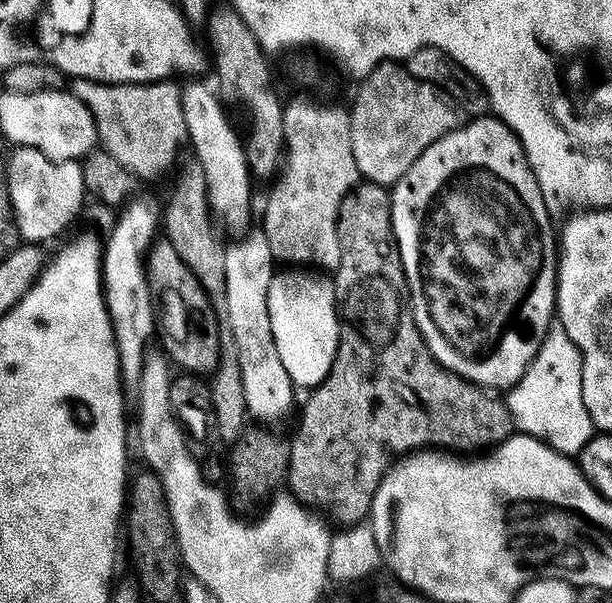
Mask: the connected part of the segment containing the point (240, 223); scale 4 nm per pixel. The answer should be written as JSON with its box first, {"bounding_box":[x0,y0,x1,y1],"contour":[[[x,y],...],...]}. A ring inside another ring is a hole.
{"bounding_box":[181,80,253,232],"contour":[[[187,80],[184,81],[187,83],[182,83],[181,86],[181,108],[184,109],[187,125],[185,138],[187,142],[191,141],[191,146],[195,149],[194,161],[202,168],[207,181],[207,199],[211,205],[212,215],[218,219],[224,231],[227,229],[243,232],[252,225],[253,179],[251,171],[247,169],[247,154],[243,150],[240,135],[239,138],[235,135],[235,130],[231,127],[226,112],[223,111],[224,103],[220,101],[212,87],[211,91],[205,83],[199,81],[203,80]]]}

